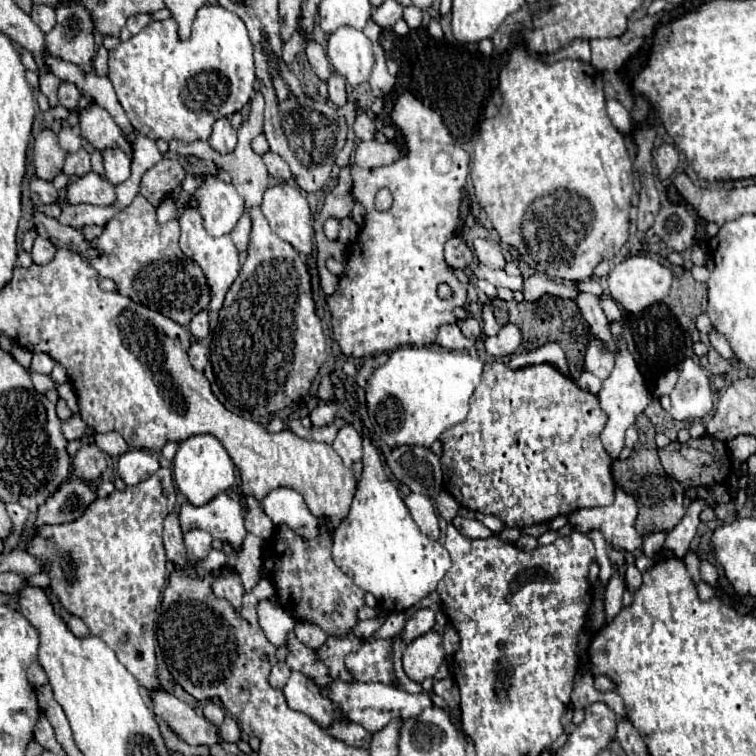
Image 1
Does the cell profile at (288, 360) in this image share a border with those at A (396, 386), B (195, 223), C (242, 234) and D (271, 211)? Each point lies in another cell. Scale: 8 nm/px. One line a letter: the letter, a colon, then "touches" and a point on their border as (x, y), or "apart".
A: apart
B: touches (231, 285)
C: touches (249, 232)
D: touches (278, 235)

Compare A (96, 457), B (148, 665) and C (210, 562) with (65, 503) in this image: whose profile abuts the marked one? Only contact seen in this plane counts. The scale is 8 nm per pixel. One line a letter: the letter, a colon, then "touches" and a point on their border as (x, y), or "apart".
A: touches (84, 480)
B: touches (74, 519)
C: apart

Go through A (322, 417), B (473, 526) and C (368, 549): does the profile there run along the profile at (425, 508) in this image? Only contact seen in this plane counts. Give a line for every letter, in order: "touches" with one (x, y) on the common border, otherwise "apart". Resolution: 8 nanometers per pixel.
A: apart
B: apart
C: touches (416, 523)

